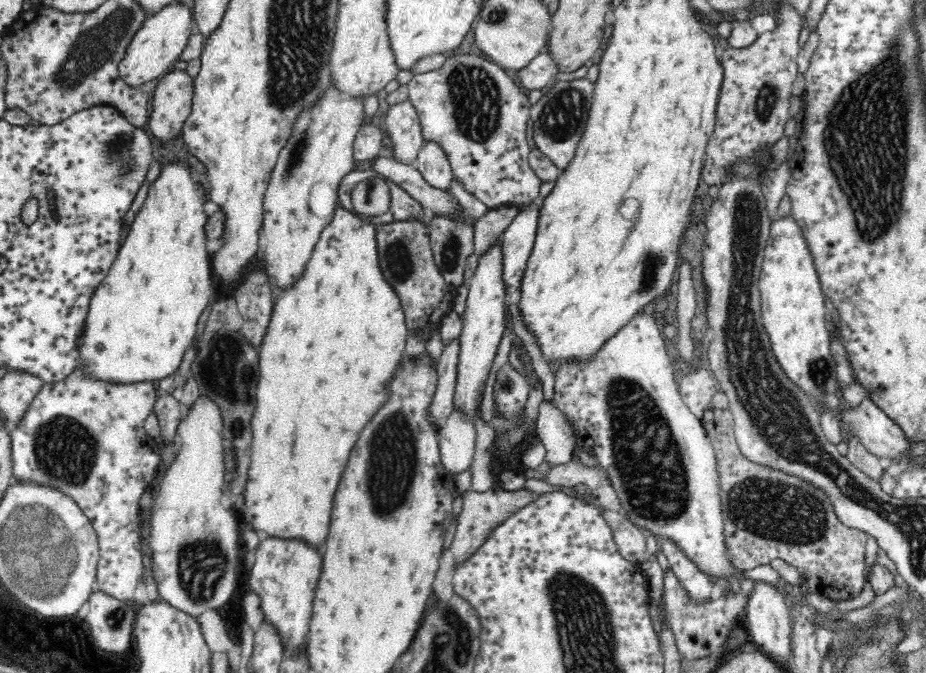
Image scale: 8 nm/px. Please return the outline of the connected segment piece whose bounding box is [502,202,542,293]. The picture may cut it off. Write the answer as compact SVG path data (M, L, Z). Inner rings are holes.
M530 203L520 211L504 230L504 281L507 293L521 289L524 272L536 243L540 208L542 204Z

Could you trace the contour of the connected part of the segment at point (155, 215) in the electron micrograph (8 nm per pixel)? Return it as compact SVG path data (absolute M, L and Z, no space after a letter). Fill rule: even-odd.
M182 157L166 164L160 176L152 182L130 232L112 263L106 278L94 292L88 308L80 340L81 362L88 372L111 381L158 381L171 375L182 362L186 349L193 344L198 320L208 306L214 291L212 287L213 256L206 250L208 215L204 204L208 193L204 185L192 176L192 168Z

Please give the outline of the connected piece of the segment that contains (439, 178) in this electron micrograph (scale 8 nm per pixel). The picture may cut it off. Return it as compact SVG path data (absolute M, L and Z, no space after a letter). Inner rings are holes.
M434 140L425 141L413 165L425 181L436 188L448 190L450 182L454 179L452 165L446 151Z

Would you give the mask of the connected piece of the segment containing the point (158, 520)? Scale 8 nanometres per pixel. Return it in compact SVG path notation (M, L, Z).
M199 393L188 406L176 429L174 462L166 470L160 488L153 495L154 506L150 510L148 548L151 553L151 572L162 599L184 612L200 616L208 609L224 609L226 600L232 598L236 588L236 576L240 572L240 528L234 512L228 512L220 504L220 496L226 489L224 466L224 418L220 405L207 393Z

